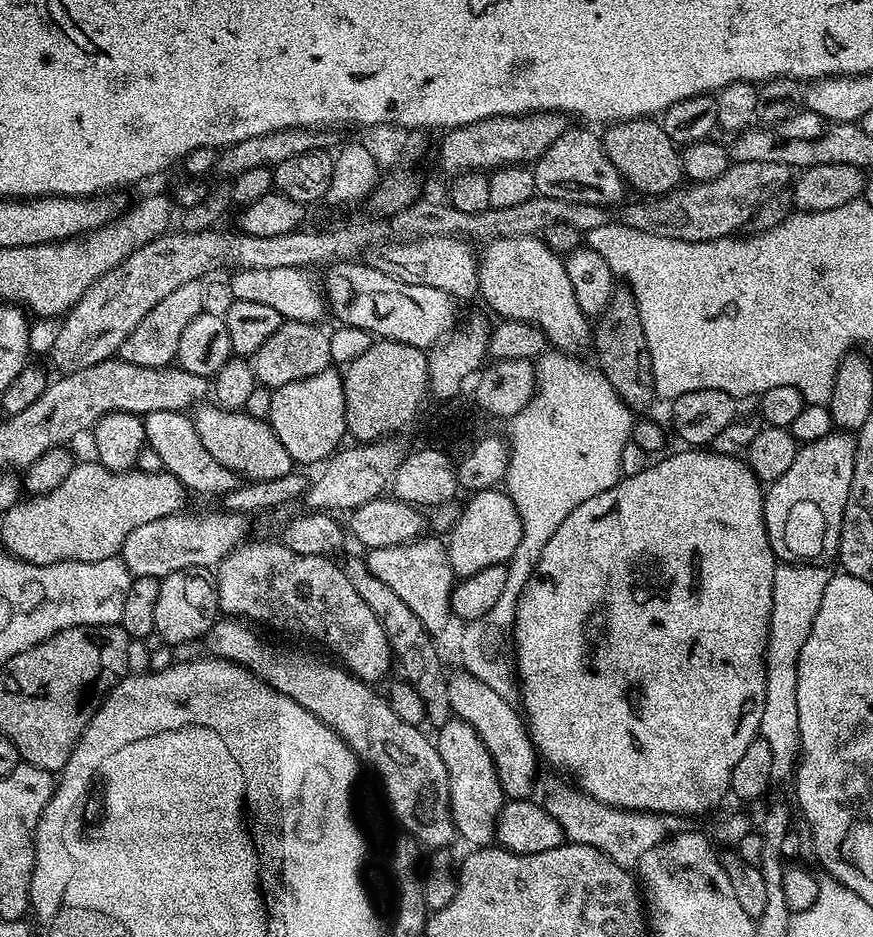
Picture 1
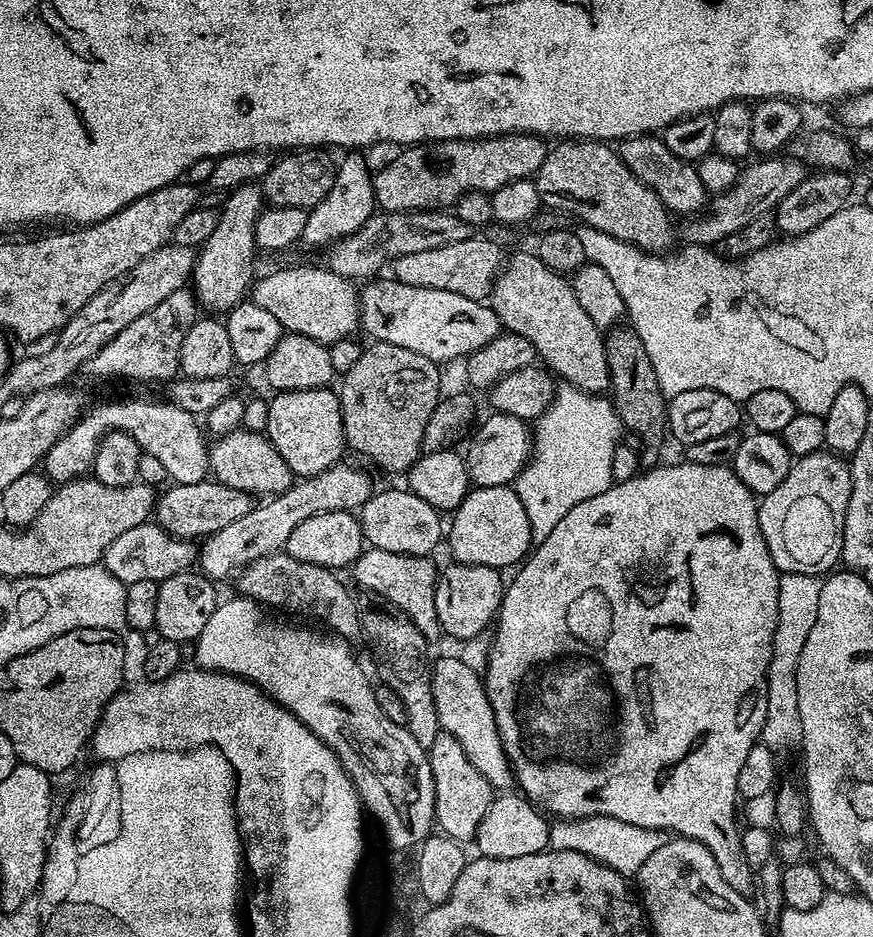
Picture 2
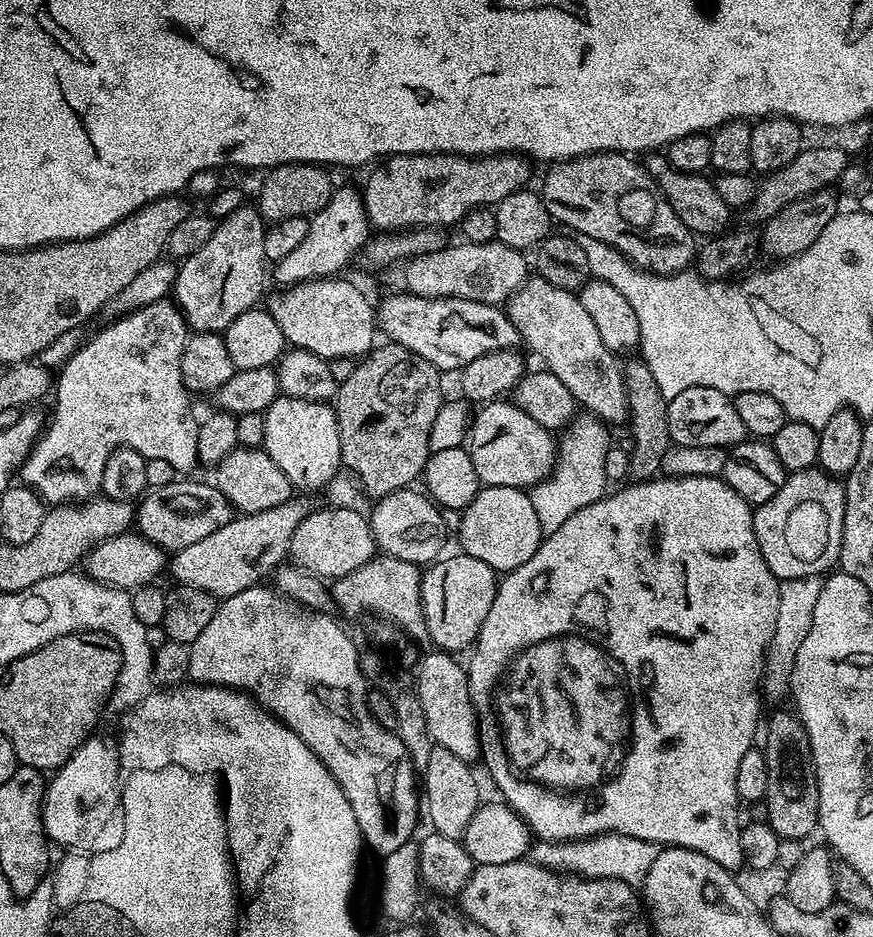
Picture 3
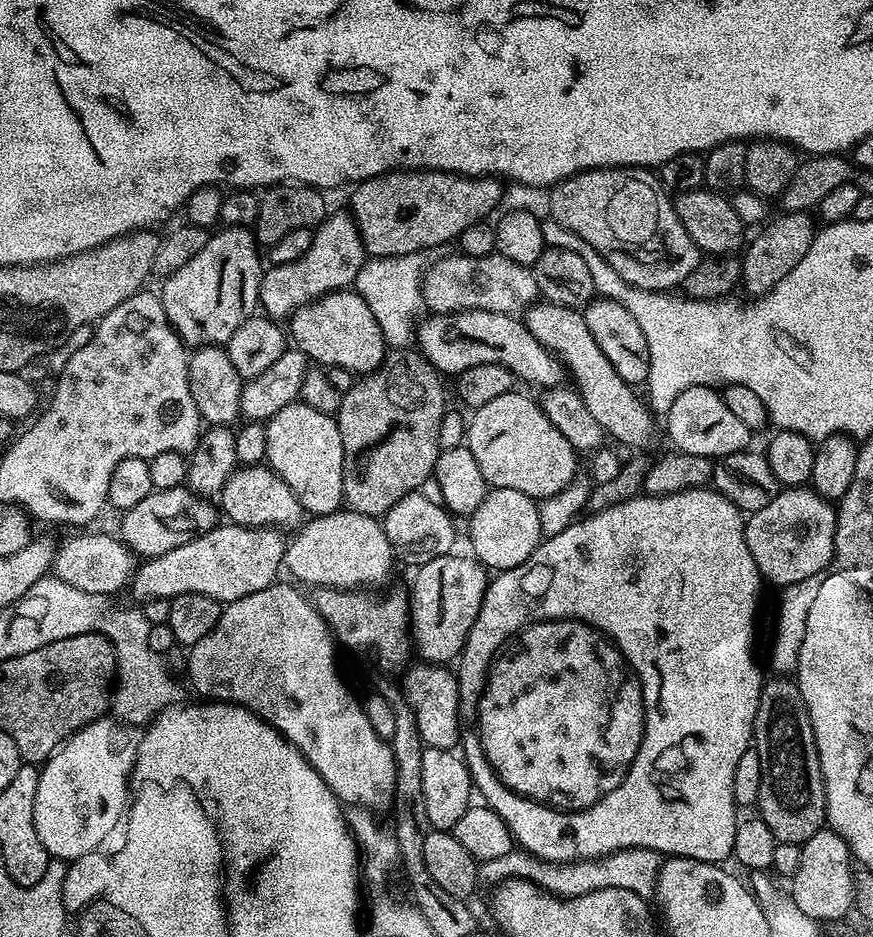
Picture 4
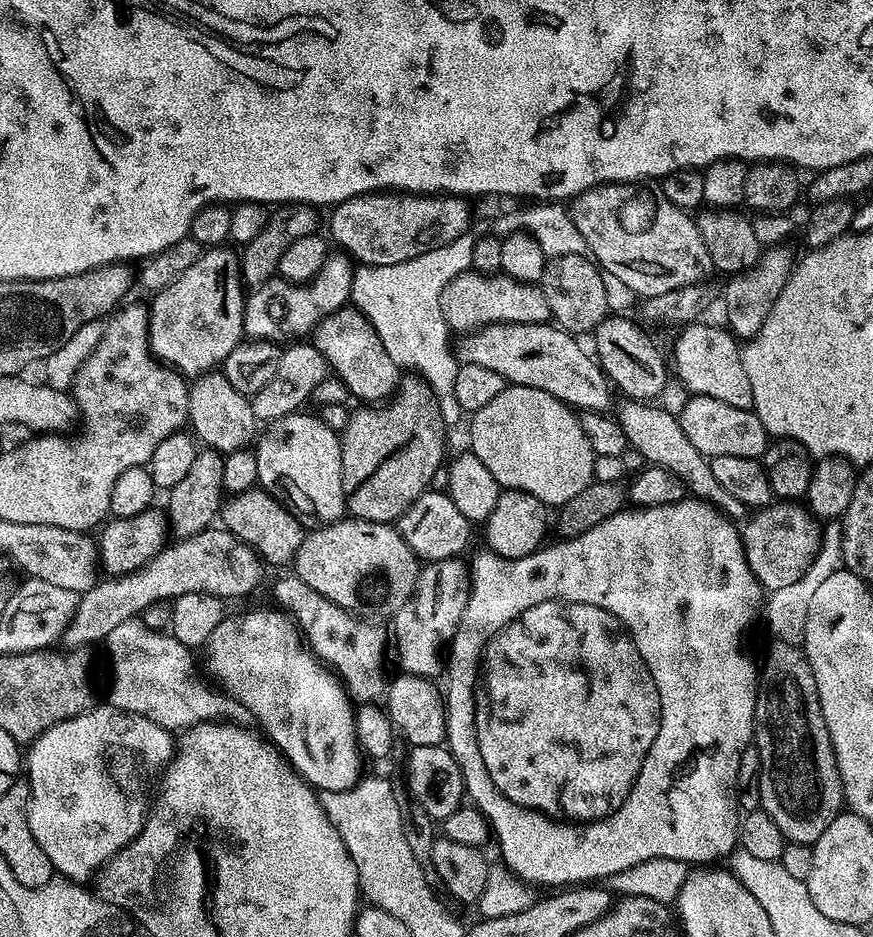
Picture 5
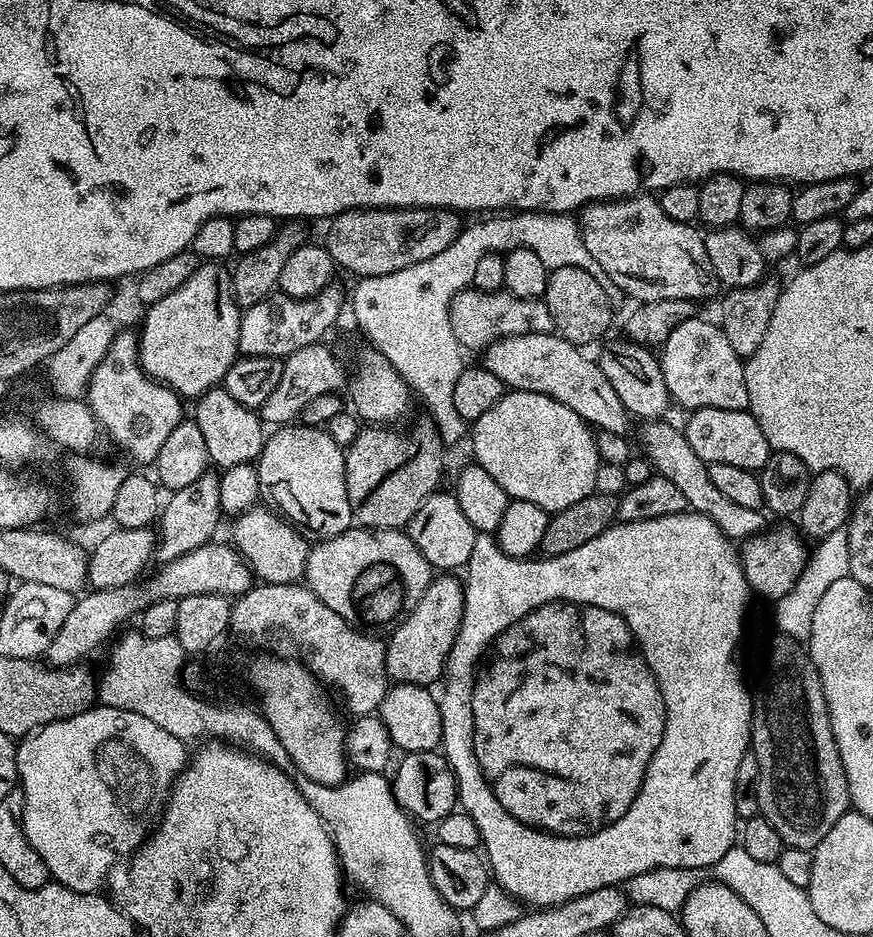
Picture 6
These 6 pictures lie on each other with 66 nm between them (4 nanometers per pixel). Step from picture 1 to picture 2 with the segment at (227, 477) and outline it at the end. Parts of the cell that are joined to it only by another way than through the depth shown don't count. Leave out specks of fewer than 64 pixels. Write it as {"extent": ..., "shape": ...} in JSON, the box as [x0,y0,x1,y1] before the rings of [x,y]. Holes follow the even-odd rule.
{"extent":[42,400,210,486],"shape":[[[116,400],[113,402],[113,404],[104,404],[101,406],[101,408],[94,409],[93,412],[91,412],[91,410],[85,411],[83,415],[81,415],[80,419],[77,420],[76,425],[74,425],[74,427],[72,427],[71,430],[69,430],[67,434],[65,434],[64,437],[62,437],[62,439],[58,441],[57,444],[54,445],[49,452],[46,453],[42,461],[42,472],[48,477],[51,483],[56,486],[68,484],[72,480],[78,480],[87,477],[89,473],[92,472],[92,463],[94,462],[94,458],[96,457],[96,448],[100,444],[100,439],[108,432],[125,432],[126,434],[130,434],[134,438],[134,440],[138,442],[141,453],[144,453],[146,455],[153,455],[162,462],[162,465],[166,466],[166,474],[168,475],[169,481],[178,484],[193,484],[194,482],[202,482],[203,480],[205,480],[210,472],[210,469],[208,467],[209,445],[206,443],[206,440],[204,444],[205,433],[202,431],[202,428],[202,433],[200,433],[200,428],[196,424],[199,424],[197,417],[191,416],[186,410],[182,410],[181,408],[176,407],[176,405],[171,402],[165,402],[165,404],[163,404],[163,402],[160,400]]]}

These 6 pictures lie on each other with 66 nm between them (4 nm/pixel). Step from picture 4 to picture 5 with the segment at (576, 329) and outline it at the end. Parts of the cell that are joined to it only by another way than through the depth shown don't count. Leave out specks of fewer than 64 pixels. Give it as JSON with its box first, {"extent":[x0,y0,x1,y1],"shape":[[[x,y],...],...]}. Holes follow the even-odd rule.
{"extent":[614,398,746,522],"shape":[[[627,398],[619,401],[620,409],[614,413],[614,419],[619,424],[622,434],[628,441],[628,447],[634,453],[644,459],[649,465],[665,468],[682,478],[685,489],[697,500],[707,500],[708,503],[720,509],[725,516],[733,521],[740,522],[745,519],[746,509],[738,498],[726,494],[718,482],[714,482],[714,474],[709,457],[703,456],[694,446],[690,446],[690,440],[686,434],[682,434],[682,428],[675,411],[667,412],[664,408],[655,408],[657,405],[643,400],[629,400]]]}

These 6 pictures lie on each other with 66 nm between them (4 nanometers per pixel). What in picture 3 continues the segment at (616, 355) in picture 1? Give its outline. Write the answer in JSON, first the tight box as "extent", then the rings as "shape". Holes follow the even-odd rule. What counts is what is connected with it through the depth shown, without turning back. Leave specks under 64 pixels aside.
{"extent":[622,358,672,480],"shape":[[[642,358],[625,359],[622,364],[626,402],[628,403],[627,423],[632,424],[632,440],[628,454],[628,480],[655,480],[662,472],[662,458],[672,444],[672,435],[668,429],[668,401],[665,400],[650,366]]]}

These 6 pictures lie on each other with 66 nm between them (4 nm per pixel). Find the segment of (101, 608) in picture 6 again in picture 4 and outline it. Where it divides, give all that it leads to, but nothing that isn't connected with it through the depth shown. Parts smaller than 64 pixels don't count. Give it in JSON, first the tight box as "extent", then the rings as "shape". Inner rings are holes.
{"extent":[130,523,286,605],"shape":[[[221,523],[211,528],[206,534],[196,536],[182,546],[174,546],[167,554],[145,559],[137,567],[135,576],[130,581],[130,593],[136,602],[171,598],[182,594],[206,594],[219,600],[221,605],[233,604],[238,598],[246,598],[246,594],[254,594],[258,590],[266,590],[277,579],[276,571],[281,571],[284,562],[286,540],[275,528],[243,528],[237,524]]]}

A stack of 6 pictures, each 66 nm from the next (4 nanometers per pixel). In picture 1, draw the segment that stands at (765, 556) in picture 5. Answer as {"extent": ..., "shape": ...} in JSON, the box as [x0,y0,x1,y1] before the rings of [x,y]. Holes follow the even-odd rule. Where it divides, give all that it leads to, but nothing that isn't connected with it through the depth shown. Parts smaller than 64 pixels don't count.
{"extent":[764,430,856,565],"shape":[[[833,430],[818,442],[800,444],[794,463],[786,474],[764,493],[764,525],[777,561],[790,564],[823,565],[840,550],[842,518],[846,498],[850,498],[850,482],[854,482],[856,436]]]}

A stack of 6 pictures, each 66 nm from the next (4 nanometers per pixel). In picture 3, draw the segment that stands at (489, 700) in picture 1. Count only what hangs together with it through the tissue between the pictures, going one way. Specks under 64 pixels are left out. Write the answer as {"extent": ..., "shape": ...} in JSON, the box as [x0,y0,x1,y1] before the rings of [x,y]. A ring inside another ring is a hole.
{"extent":[414,650,482,762],"shape":[[[431,650],[414,668],[416,693],[422,702],[422,714],[426,714],[426,730],[433,745],[450,750],[458,758],[469,762],[479,761],[482,756],[478,717],[468,689],[468,674],[463,663],[455,655]]]}

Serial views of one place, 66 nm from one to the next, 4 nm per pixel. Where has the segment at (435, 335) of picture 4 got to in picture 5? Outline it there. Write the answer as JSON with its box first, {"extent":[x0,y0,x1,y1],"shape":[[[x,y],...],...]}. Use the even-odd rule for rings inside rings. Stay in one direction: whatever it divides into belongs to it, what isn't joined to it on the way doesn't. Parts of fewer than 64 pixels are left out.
{"extent":[454,322,609,413],"shape":[[[552,322],[543,324],[486,324],[483,328],[473,328],[465,331],[464,336],[454,344],[454,356],[460,364],[473,364],[486,366],[486,370],[495,370],[502,374],[508,384],[518,386],[534,386],[534,390],[546,390],[555,400],[568,406],[572,410],[587,410],[603,413],[608,404],[609,383],[601,372],[597,361],[588,356],[576,345],[577,337],[573,333],[564,331],[563,328]]]}

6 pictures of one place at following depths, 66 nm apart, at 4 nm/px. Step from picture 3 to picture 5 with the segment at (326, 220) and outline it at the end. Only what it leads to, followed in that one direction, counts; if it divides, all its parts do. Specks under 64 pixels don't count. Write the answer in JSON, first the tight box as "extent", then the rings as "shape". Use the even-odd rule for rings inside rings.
{"extent":[244,254,354,342],"shape":[[[329,254],[311,280],[293,284],[291,280],[273,278],[253,287],[244,301],[244,330],[255,340],[292,342],[304,338],[315,329],[322,318],[345,307],[352,298],[354,264],[347,255]]]}

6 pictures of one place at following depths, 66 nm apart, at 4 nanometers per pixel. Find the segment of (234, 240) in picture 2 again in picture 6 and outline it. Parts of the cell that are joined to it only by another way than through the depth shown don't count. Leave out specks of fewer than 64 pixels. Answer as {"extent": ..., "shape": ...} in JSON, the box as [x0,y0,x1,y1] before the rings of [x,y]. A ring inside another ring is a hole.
{"extent":[138,262,242,398],"shape":[[[220,262],[201,263],[200,268],[194,270],[194,274],[190,274],[190,278],[182,282],[182,286],[178,286],[178,290],[147,305],[138,328],[140,364],[144,367],[145,376],[160,381],[167,388],[173,388],[182,398],[199,398],[203,392],[217,387],[230,366],[238,359],[238,330],[242,309],[236,303],[236,295],[232,289],[232,273],[224,267]]]}

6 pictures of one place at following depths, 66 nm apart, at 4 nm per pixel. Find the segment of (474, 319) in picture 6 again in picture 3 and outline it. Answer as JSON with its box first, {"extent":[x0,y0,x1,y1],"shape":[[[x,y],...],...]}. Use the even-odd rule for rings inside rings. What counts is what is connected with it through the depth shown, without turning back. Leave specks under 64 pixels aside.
{"extent":[403,240,530,305],"shape":[[[491,240],[485,244],[449,243],[442,250],[413,256],[403,265],[403,287],[422,298],[466,298],[474,302],[503,305],[523,286],[530,275],[530,260],[519,248]]]}

